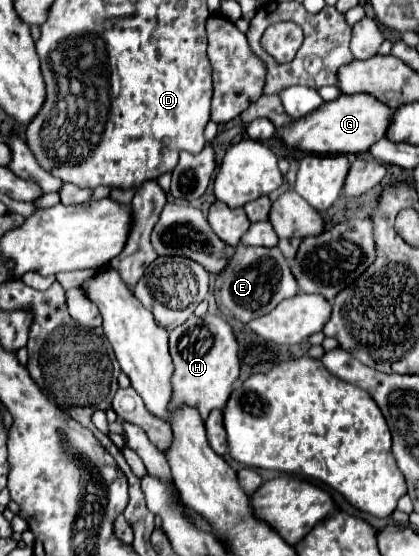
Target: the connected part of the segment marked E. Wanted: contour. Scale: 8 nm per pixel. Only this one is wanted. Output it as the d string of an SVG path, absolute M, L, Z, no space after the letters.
M237 245L235 257L229 261L219 281L221 281L221 289L217 289L217 299L223 315L243 323L263 317L265 313L275 309L281 301L293 297L299 291L291 267L277 247L269 249L269 247Z

